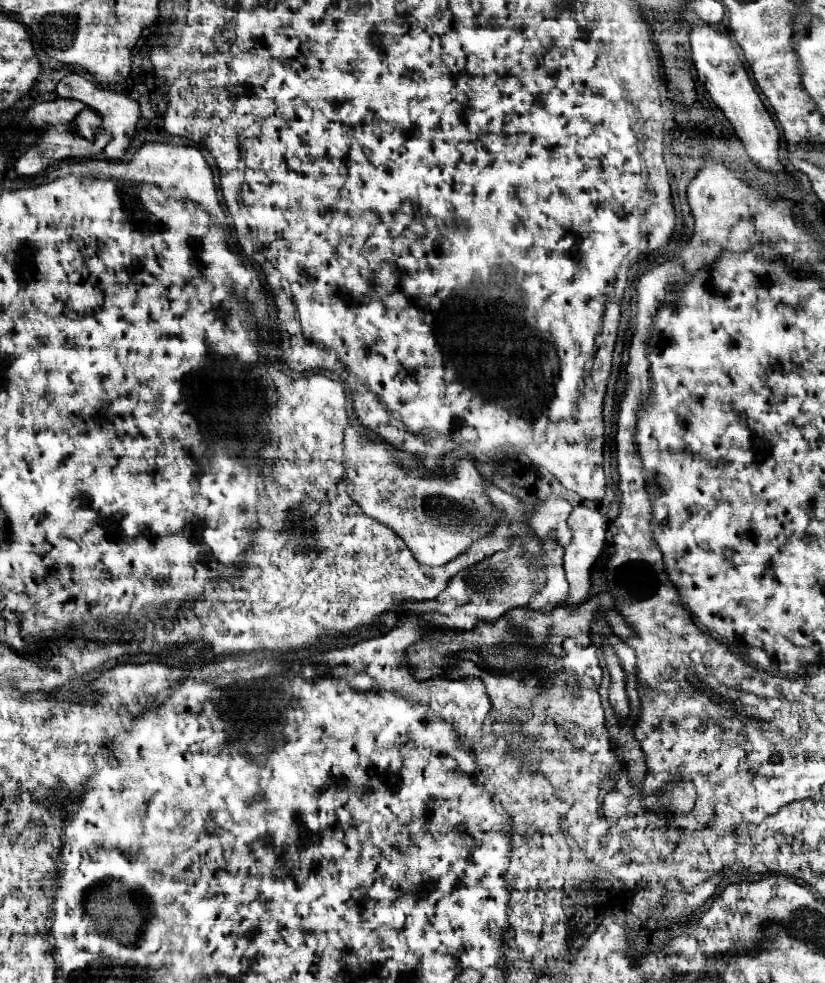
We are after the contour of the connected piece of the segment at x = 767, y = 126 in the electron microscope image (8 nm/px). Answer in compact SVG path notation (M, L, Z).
M696 24L696 26L690 26L690 46L692 46L692 60L698 70L698 78L704 82L712 102L732 122L736 134L740 136L740 140L746 146L748 156L762 168L766 168L770 172L780 172L782 164L778 162L778 154L776 154L778 128L772 122L770 114L766 112L754 86L750 84L750 78L748 78L746 70L742 68L742 62L738 58L738 52L736 52L730 36L726 32L722 32L718 26Z

